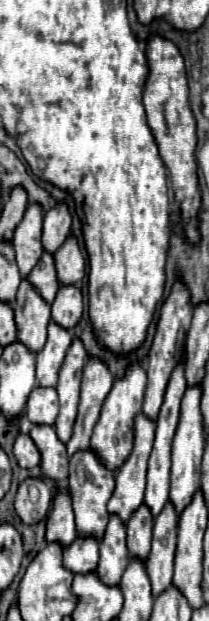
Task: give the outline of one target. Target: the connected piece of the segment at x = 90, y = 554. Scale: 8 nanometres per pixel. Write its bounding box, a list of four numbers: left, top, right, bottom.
[64,538,98,574]

